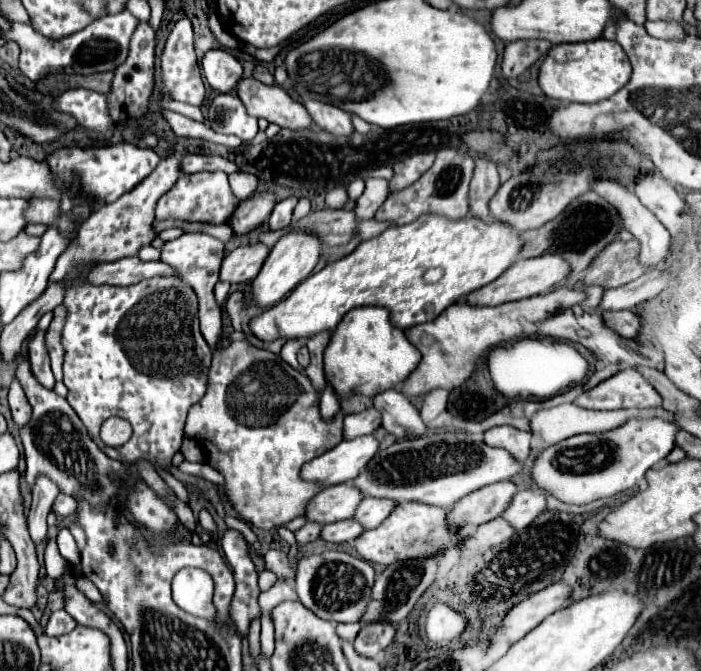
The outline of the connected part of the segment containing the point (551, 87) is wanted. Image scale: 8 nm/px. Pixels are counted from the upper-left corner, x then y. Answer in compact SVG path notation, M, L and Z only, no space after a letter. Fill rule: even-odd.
M597 38L589 42L551 46L539 68L539 86L549 98L561 102L589 104L613 96L627 84L629 76L631 64L627 62L627 54L623 54L623 48L613 40Z

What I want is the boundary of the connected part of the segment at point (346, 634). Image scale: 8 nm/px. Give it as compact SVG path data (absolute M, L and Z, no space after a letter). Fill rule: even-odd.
M337 624L337 634L341 638L347 638L347 640L353 642L357 632L359 632L359 628L361 628L361 624Z

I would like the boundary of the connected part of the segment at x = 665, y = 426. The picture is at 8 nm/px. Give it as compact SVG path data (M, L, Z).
M661 418L631 420L621 428L571 436L555 446L545 448L533 468L533 482L545 492L565 504L589 504L599 498L607 498L635 486L637 480L645 478L645 472L659 464L675 446L677 426Z

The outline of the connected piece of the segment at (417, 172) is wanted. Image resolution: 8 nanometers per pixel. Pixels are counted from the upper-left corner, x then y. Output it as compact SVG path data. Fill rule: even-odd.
M425 152L425 154L415 154L415 156L409 156L405 160L395 162L395 166L393 166L395 168L395 176L389 182L391 192L393 190L403 190L411 182L415 182L423 172L427 172L431 168L433 160L435 160L435 154L433 152Z

